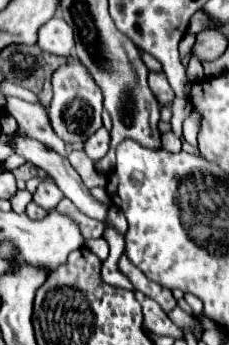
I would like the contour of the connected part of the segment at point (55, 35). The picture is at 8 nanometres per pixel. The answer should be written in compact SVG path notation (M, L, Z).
M53 17L39 29L39 41L37 45L53 55L59 57L71 57L75 49L73 29L59 17Z

